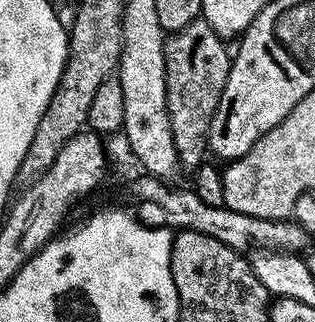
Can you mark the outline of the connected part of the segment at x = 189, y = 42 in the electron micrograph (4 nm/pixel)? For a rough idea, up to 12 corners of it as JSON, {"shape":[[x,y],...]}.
{"shape":[[200,17],[166,36],[180,168],[204,162],[233,58]]}

